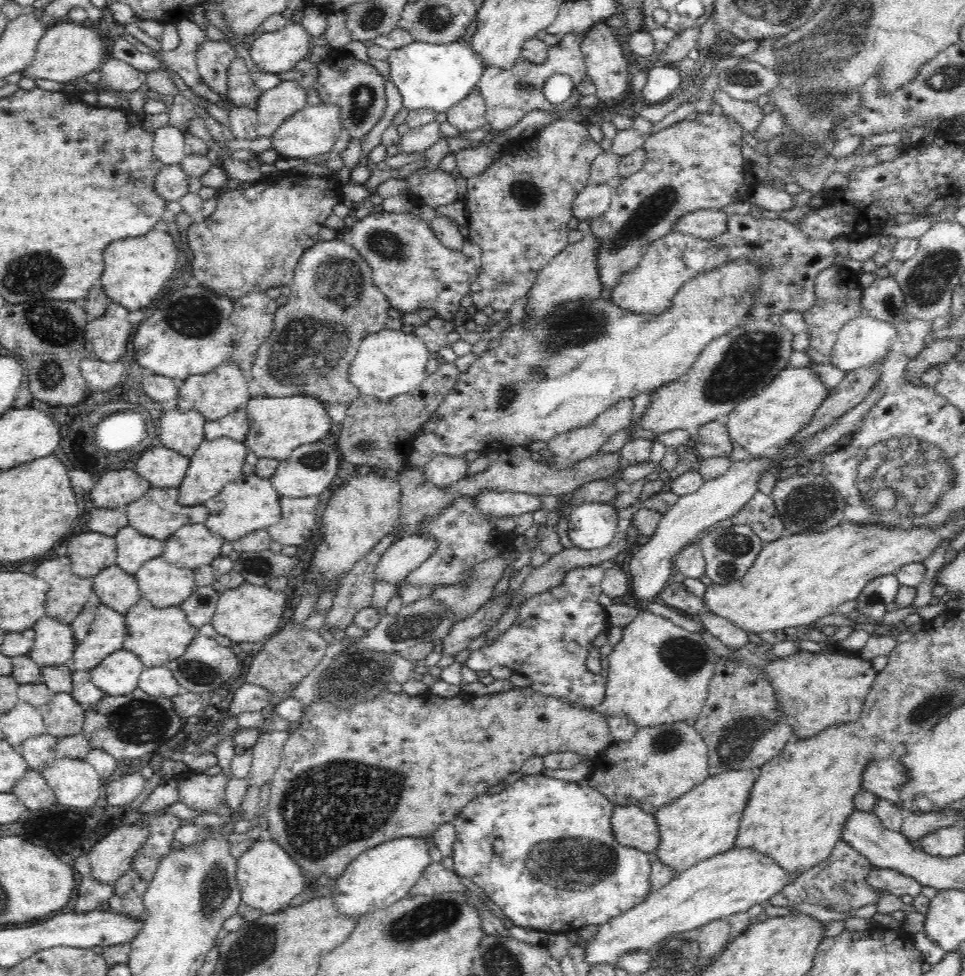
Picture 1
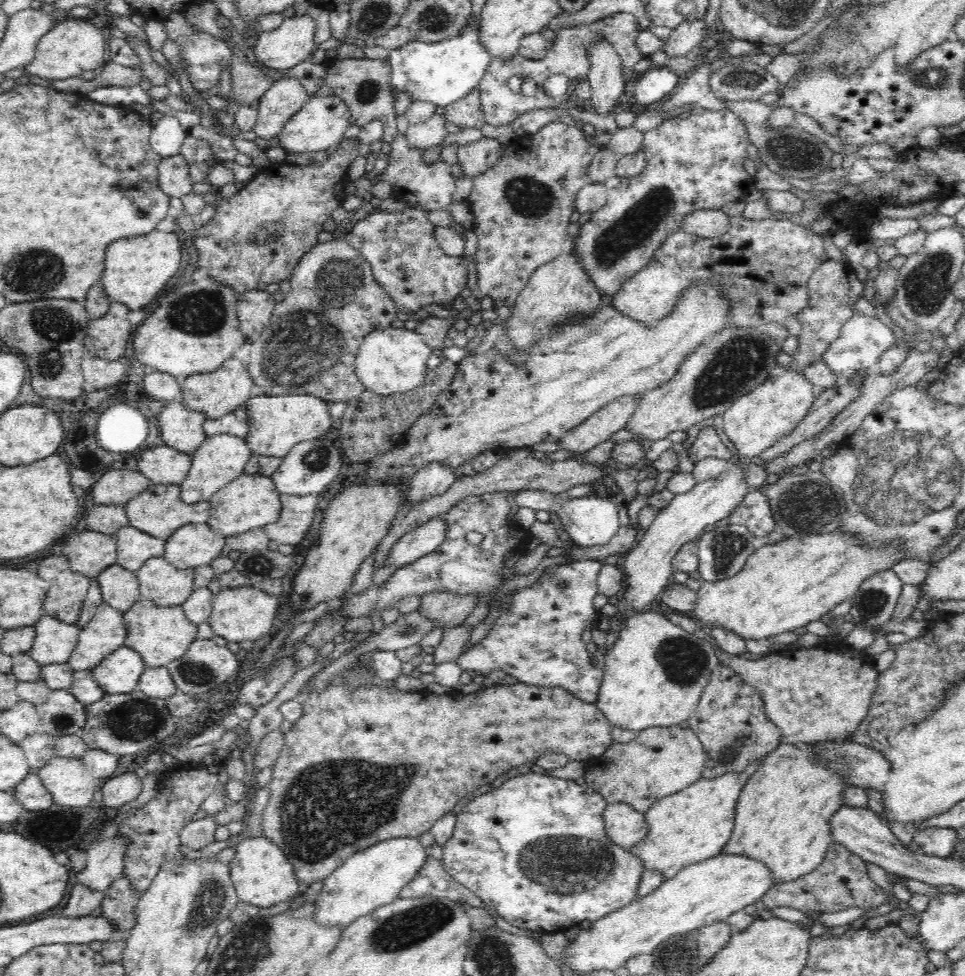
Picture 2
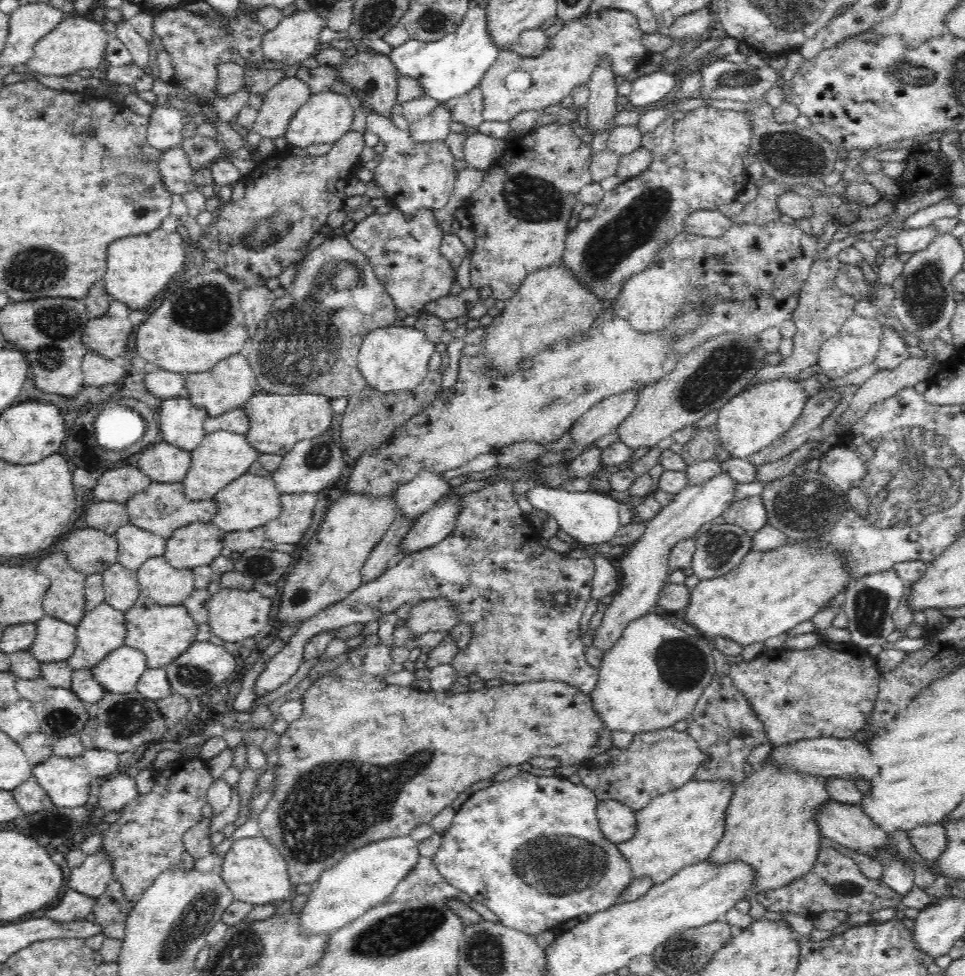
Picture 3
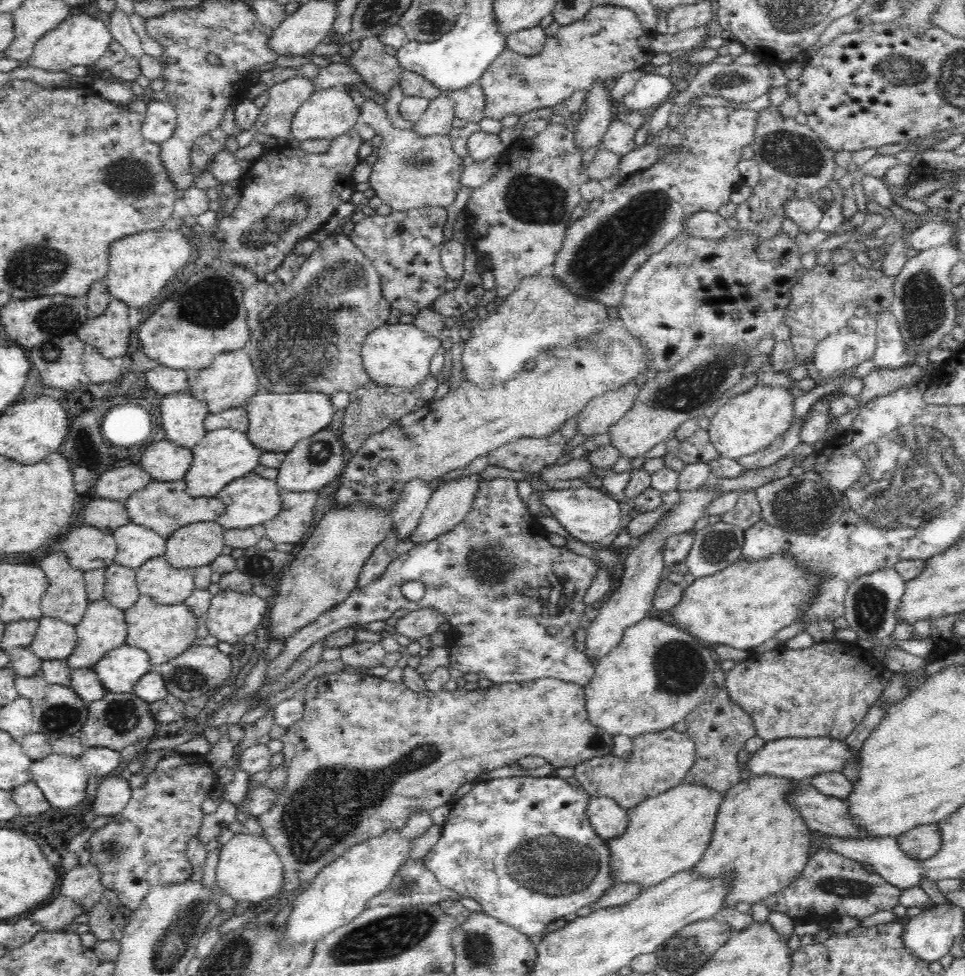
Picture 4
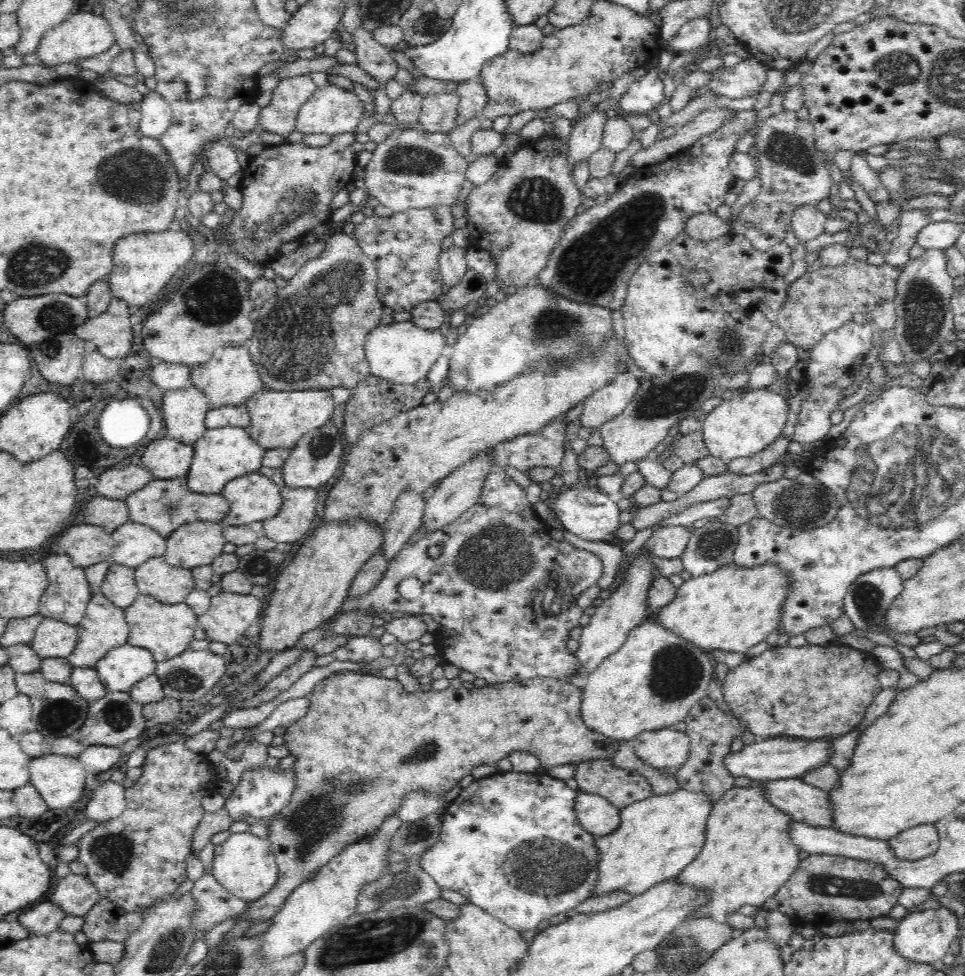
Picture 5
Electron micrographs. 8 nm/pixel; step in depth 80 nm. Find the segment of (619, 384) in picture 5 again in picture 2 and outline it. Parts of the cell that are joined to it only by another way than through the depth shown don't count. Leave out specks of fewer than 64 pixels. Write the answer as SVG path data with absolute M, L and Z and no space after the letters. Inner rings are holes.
M624 395L610 401L599 411L593 412L583 423L566 432L560 440L561 448L575 453L575 458L580 458L582 453L625 428L637 405L635 395Z

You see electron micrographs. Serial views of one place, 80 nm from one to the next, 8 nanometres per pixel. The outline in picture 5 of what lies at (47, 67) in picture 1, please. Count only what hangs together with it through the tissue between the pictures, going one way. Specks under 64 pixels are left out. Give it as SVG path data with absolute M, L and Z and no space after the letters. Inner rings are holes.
M74 11L57 27L48 29L37 48L37 54L44 66L56 66L63 62L70 63L78 58L92 58L116 44L116 37L110 23L101 15L94 12Z

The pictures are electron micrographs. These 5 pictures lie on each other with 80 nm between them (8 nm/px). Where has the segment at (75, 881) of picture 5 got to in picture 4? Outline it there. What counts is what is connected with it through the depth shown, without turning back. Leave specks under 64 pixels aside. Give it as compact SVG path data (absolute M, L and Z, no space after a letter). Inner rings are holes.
M91 862L77 865L60 878L60 894L88 912L102 898L105 891L100 882L100 869Z

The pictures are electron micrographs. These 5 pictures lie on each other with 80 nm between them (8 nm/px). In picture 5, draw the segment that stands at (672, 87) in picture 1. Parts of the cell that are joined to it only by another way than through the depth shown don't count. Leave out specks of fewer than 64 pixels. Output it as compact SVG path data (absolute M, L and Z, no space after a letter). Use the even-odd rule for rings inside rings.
M647 72L642 78L628 84L619 100L618 113L648 114L656 110L664 98L663 88L662 79L656 73Z

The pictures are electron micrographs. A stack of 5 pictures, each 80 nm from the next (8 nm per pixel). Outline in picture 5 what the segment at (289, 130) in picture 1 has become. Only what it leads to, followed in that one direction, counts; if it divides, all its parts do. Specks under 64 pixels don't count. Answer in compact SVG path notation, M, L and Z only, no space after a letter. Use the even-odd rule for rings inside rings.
M329 83L317 87L316 92L300 107L296 118L296 130L305 134L323 134L334 138L337 135L355 133L364 118L364 104L354 93Z

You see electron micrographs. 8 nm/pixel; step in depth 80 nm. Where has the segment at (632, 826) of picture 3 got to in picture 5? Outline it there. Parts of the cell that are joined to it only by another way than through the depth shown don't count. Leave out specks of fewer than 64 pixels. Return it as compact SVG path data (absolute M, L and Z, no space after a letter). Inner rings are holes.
M580 788L576 791L575 811L582 829L592 833L596 838L616 831L620 826L620 808L610 804L604 797L584 792Z

